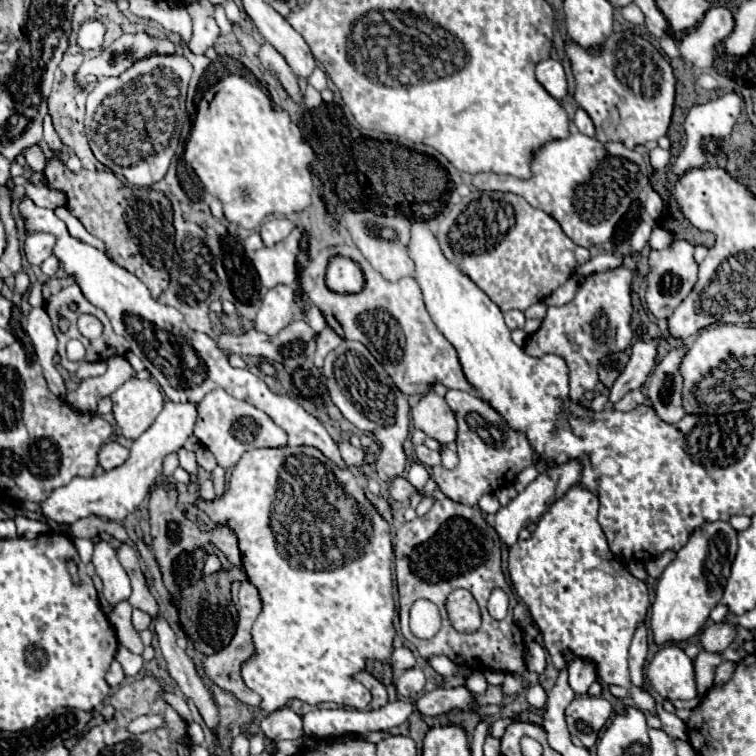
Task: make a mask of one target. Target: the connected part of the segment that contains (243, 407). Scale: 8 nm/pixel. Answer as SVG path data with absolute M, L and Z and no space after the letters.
M213 390L209 392L201 404L197 406L197 422L195 422L195 436L199 442L209 448L209 452L215 456L217 464L223 468L233 468L241 454L253 448L281 448L287 446L287 434L281 430L265 412L257 410L255 406L233 398L231 394L225 394L225 390Z

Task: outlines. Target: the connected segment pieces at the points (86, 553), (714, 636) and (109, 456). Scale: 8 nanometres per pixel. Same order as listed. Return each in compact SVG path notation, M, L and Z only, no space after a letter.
M77 540L77 552L79 552L81 560L87 564L93 556L93 542L91 540Z
M727 622L711 624L701 634L701 648L705 652L721 654L733 640L735 640L735 626L733 624L727 624Z
M107 442L99 450L99 466L103 470L111 470L121 466L129 458L129 450L117 442Z

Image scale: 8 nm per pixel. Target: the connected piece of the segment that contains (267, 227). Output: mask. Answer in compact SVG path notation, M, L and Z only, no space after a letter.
M275 216L275 218L269 218L261 228L259 228L259 234L263 238L263 242L267 246L273 246L275 242L281 242L285 240L291 230L293 230L295 222L291 222L289 218L283 218L283 216Z

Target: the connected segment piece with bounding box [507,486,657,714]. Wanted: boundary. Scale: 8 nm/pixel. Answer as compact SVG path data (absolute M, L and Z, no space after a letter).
M573 486L537 522L531 538L517 540L509 548L509 580L527 606L533 624L541 630L547 652L557 670L567 668L565 652L595 664L601 684L617 684L629 690L631 700L643 712L657 714L655 698L629 680L627 654L633 634L647 618L651 606L645 582L631 576L613 558L605 534L597 522L599 500L595 494Z

